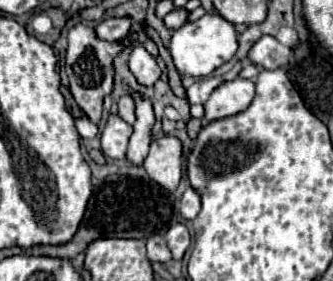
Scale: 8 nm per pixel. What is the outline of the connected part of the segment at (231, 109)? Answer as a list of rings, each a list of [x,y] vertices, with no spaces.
[[[237,77],[233,81],[225,81],[207,99],[205,117],[209,121],[215,121],[221,117],[245,111],[249,107],[249,103],[253,101],[253,95],[255,95],[253,81],[241,79],[241,77]]]

